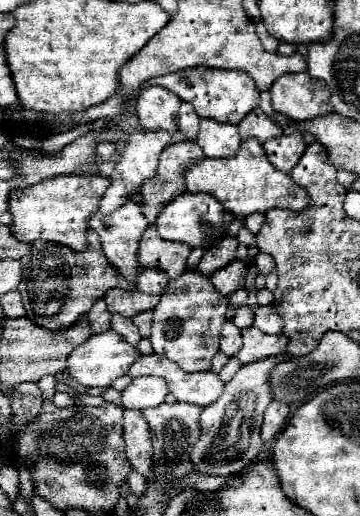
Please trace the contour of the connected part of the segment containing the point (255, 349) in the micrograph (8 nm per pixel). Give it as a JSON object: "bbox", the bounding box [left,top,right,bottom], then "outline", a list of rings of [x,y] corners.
{"bbox":[235,327,287,365],"outline":[[[257,327],[241,329],[241,337],[243,337],[243,347],[235,357],[243,365],[267,359],[271,355],[279,355],[287,347],[287,337],[283,333],[281,335],[267,335],[263,331],[259,331]]]}

